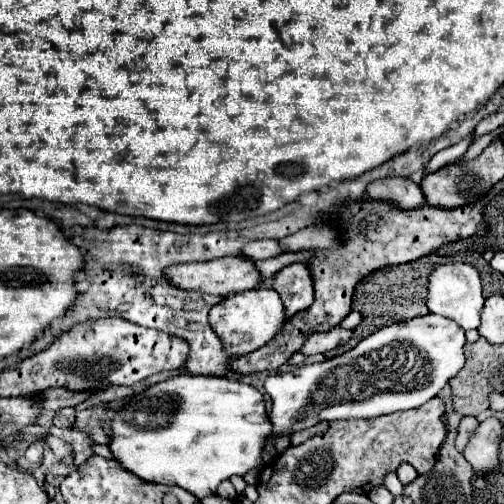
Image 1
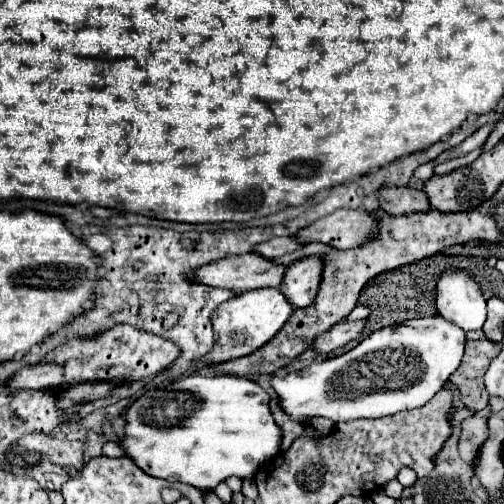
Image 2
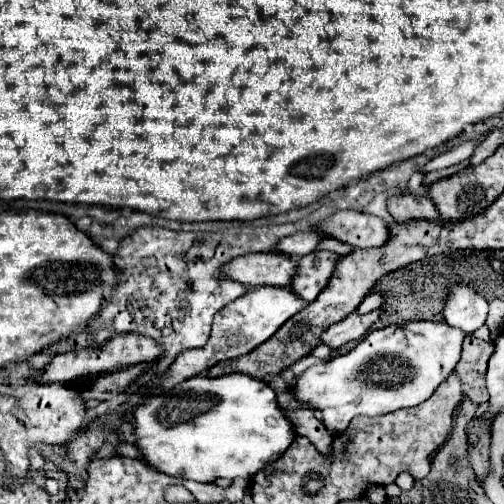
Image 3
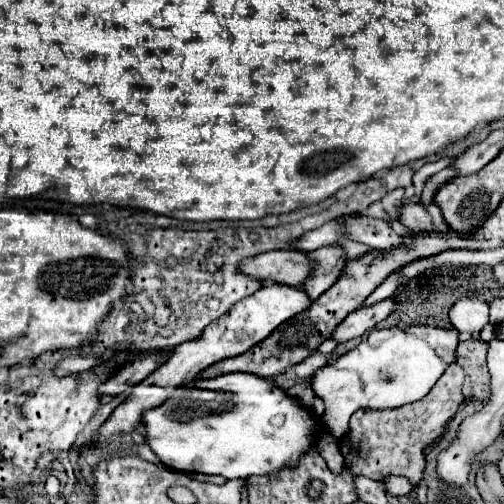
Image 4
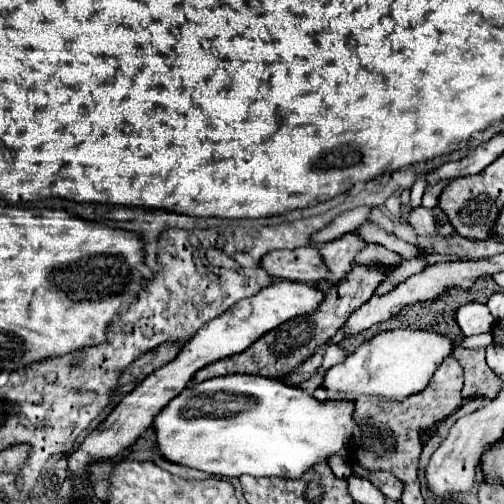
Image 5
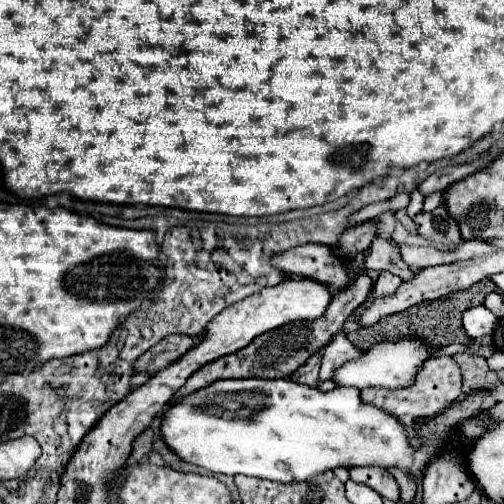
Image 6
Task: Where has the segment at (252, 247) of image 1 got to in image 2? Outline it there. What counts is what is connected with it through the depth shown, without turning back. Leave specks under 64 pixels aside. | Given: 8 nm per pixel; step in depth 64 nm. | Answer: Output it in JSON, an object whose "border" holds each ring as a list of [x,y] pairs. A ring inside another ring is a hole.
{"border":[[[270,238],[262,244],[256,244],[252,248],[252,252],[262,258],[280,258],[284,254],[298,250],[298,248],[302,248],[302,244],[296,244],[294,238]]]}

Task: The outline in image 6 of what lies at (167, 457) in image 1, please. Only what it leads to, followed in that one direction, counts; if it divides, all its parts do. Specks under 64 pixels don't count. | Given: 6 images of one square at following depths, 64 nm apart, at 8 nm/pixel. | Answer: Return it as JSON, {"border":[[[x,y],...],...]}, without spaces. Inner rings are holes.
{"border":[[[238,378],[238,380],[216,380],[176,404],[172,404],[162,416],[162,438],[166,446],[184,462],[210,470],[214,474],[244,474],[276,482],[304,482],[310,476],[334,470],[338,466],[398,466],[412,472],[416,478],[422,474],[426,464],[442,450],[444,440],[414,450],[406,442],[406,432],[398,420],[388,416],[384,410],[364,404],[356,388],[334,388],[320,392],[316,388],[290,382],[290,380],[262,380],[262,378]]]}

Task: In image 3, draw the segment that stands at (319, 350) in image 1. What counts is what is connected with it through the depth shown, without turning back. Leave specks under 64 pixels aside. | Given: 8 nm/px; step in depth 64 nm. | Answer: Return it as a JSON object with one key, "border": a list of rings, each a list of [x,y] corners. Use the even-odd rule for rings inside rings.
{"border":[[[374,310],[370,314],[358,316],[358,314],[350,314],[344,320],[332,324],[324,334],[322,334],[322,344],[330,346],[332,350],[340,348],[342,344],[350,342],[350,340],[360,340],[364,338],[364,334],[370,330],[370,326],[380,318],[380,310]]]}

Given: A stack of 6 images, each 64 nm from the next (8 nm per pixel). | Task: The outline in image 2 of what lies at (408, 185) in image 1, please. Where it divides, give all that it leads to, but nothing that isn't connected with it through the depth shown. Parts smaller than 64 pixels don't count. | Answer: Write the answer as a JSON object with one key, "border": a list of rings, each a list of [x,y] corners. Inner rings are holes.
{"border":[[[382,186],[378,190],[378,202],[384,212],[394,216],[430,210],[426,194],[412,186]]]}

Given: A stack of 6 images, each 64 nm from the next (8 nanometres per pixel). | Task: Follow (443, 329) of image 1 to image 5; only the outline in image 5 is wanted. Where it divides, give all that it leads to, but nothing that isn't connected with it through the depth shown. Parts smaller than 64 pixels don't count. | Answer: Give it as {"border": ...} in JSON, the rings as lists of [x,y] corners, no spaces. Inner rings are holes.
{"border":[[[386,330],[372,336],[360,348],[346,356],[344,362],[332,366],[322,380],[328,400],[352,400],[358,396],[378,396],[386,400],[404,400],[422,392],[438,366],[452,354],[454,342],[448,336],[430,330]]]}

